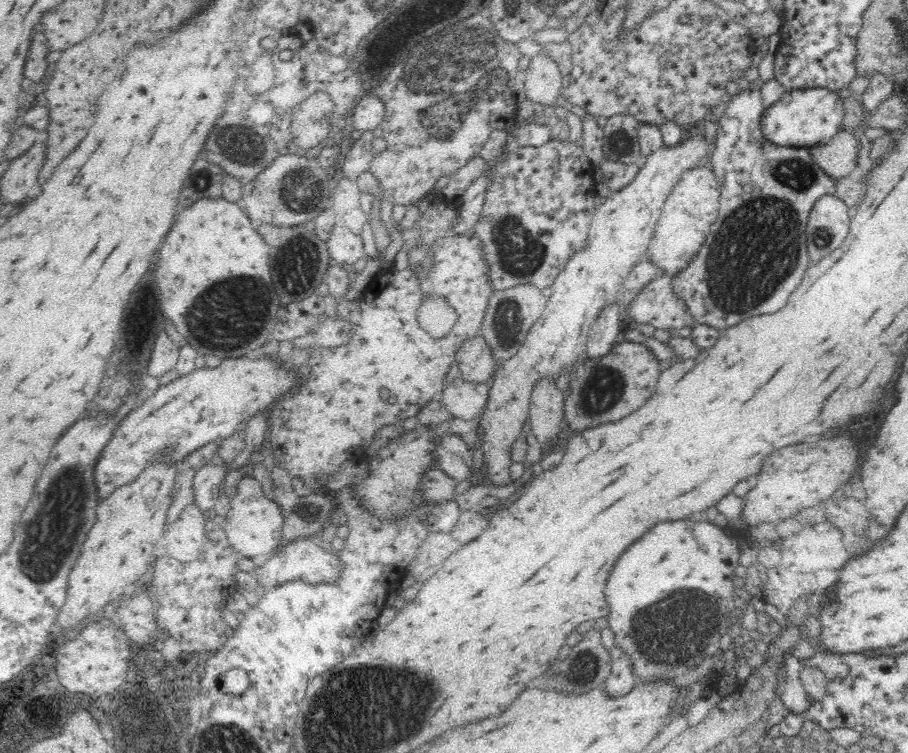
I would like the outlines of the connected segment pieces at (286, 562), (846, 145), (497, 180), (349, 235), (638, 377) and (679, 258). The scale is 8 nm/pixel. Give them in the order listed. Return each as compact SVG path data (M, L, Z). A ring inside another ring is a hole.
M308 540L294 542L268 558L260 576L262 586L276 586L286 580L298 579L307 583L328 582L332 585L334 581L340 580L340 557L330 554L322 546L314 546L314 542ZM308 544L312 544L312 548L308 548Z
M841 129L832 140L808 148L814 162L833 179L856 175L860 150L858 139L847 130Z
M515 146L492 172L486 200L476 224L474 234L482 240L490 280L496 290L506 290L518 285L546 288L552 286L556 276L564 270L568 256L582 247L589 232L589 224L597 209L594 197L602 192L594 181L594 167L586 158L542 158L542 146Z
M339 227L336 236L330 238L329 252L332 259L336 262L342 262L352 268L365 260L364 241L361 235L354 234L347 229Z
M619 340L609 354L600 360L590 360L592 366L584 376L572 376L570 380L570 394L564 402L564 416L566 435L577 433L598 426L602 422L616 422L648 400L652 392L656 392L656 382L660 374L660 362L644 343L626 342Z
M699 165L683 173L672 194L665 200L660 220L654 230L654 238L648 248L650 260L670 274L686 268L692 256L700 250L706 234L710 232L710 226L718 218L718 200L720 186L710 169Z

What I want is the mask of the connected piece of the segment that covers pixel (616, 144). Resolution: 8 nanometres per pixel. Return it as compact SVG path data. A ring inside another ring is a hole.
M632 115L610 117L603 127L603 151L607 161L641 163L638 128L640 122Z

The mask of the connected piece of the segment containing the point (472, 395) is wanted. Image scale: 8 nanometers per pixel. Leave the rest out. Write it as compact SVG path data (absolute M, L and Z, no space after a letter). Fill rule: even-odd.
M455 386L445 389L440 395L444 406L455 418L461 418L469 423L475 422L485 408L488 398L488 389L466 388Z

